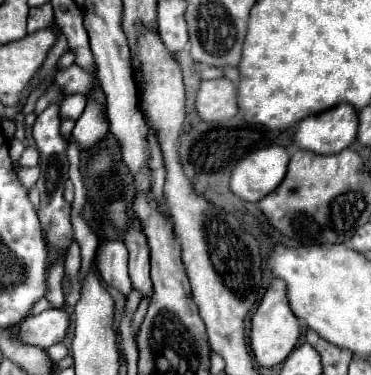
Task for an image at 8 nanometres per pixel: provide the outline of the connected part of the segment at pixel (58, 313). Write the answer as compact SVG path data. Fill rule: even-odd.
M49 309L41 315L27 317L19 323L17 339L21 343L49 349L51 345L63 341L69 327L69 315L63 309Z

